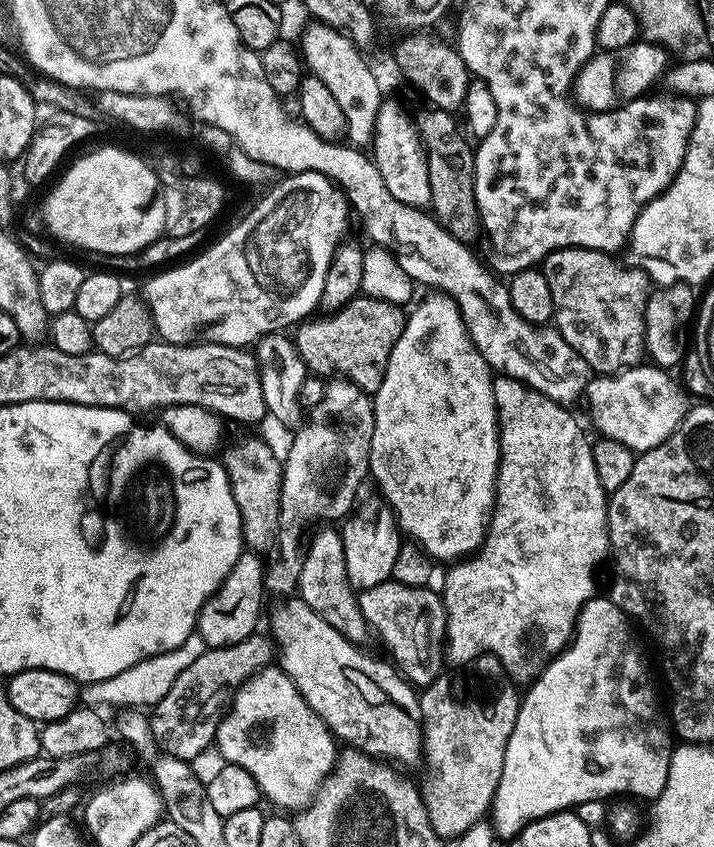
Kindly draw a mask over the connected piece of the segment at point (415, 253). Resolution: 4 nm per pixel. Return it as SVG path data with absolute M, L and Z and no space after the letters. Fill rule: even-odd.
M292 118L276 120L276 128L280 128L280 132L276 132L276 140L272 140L272 144L268 144L268 140L260 140L260 144L264 144L264 166L268 168L274 166L282 170L281 172L290 174L305 171L318 172L335 181L344 190L355 215L357 212L363 224L366 225L366 232L373 239L371 241L381 248L390 249L398 259L402 270L414 282L419 285L422 283L432 286L434 288L431 289L440 292L443 291L455 301L463 316L469 338L474 342L475 348L493 373L512 377L543 394L544 397L565 406L571 405L570 402L585 393L585 388L592 379L592 371L586 360L562 338L554 326L548 324L535 326L525 321L514 308L507 285L503 281L496 280L498 278L486 266L485 269L480 264L477 256L469 249L471 247L465 241L454 238L429 211L398 202L393 198L382 181L382 174L375 161L365 151L348 144L324 140L300 120Z

